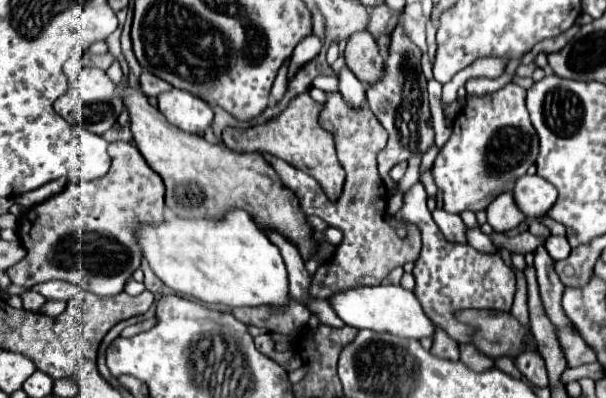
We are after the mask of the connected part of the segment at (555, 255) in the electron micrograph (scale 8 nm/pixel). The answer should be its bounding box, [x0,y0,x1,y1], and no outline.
[544,236,570,260]

